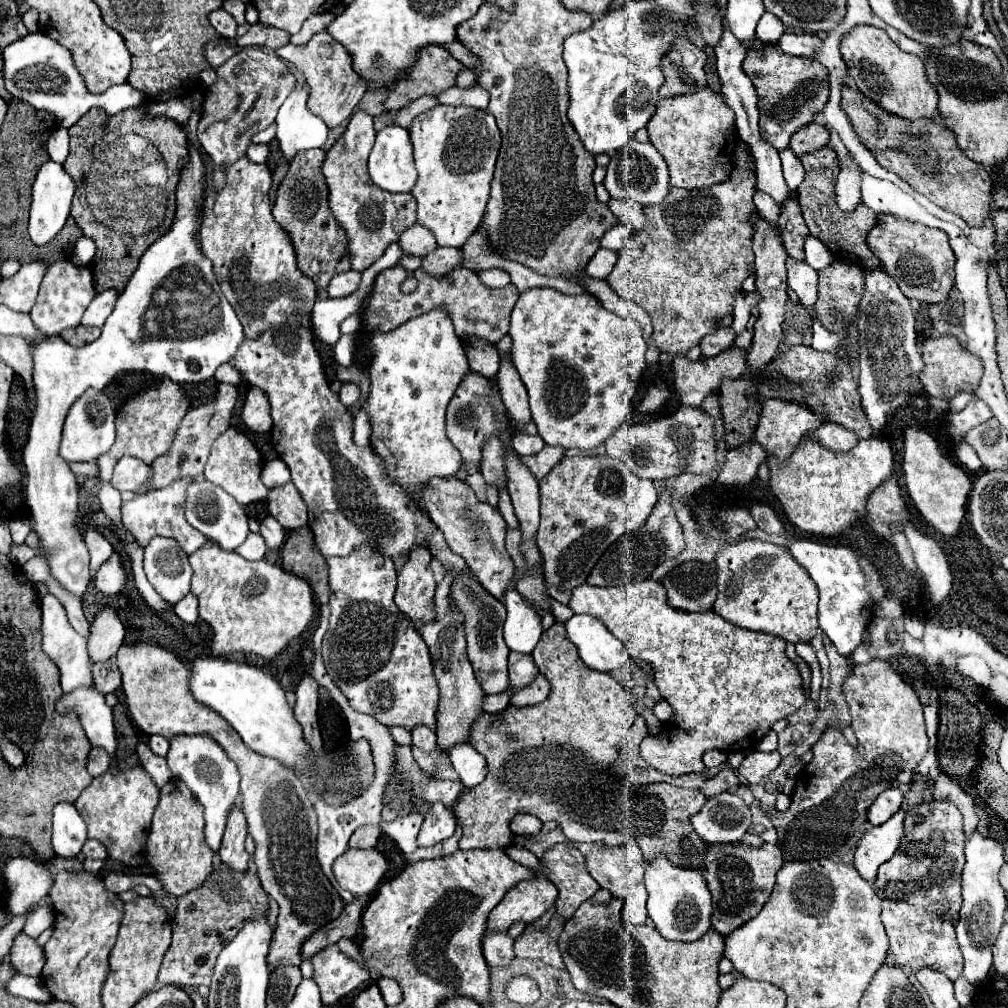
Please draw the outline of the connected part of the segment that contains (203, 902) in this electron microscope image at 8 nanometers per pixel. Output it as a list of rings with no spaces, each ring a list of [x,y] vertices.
[[[214,855],[212,871],[206,881],[198,889],[178,897],[176,905],[178,913],[172,919],[172,945],[166,951],[158,973],[158,987],[172,983],[210,987],[218,953],[238,935],[238,931],[246,925],[246,919],[258,919],[268,913],[270,897],[264,893],[256,871],[248,869],[238,873]]]

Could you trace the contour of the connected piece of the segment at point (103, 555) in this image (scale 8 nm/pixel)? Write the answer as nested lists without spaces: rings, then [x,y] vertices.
[[[94,528],[87,529],[84,541],[90,554],[89,568],[92,573],[95,573],[114,552],[113,547],[104,536]]]

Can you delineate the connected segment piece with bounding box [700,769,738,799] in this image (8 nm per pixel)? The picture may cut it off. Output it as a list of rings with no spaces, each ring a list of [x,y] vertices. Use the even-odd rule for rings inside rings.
[[[722,769],[720,773],[716,773],[716,775],[712,775],[704,781],[700,791],[706,799],[710,799],[710,797],[716,797],[716,795],[728,791],[728,787],[732,787],[736,783],[738,783],[738,777],[734,775],[734,771],[732,769]]]

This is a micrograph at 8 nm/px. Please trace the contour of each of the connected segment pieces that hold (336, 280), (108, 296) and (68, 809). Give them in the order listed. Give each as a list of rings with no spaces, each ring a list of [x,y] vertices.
[[[346,271],[346,273],[334,275],[328,285],[328,297],[342,297],[342,295],[346,297],[354,293],[354,289],[358,287],[358,281],[360,281],[358,271]]]
[[[106,289],[106,291],[98,293],[94,297],[94,301],[90,303],[90,307],[86,309],[80,323],[88,325],[88,327],[102,327],[104,321],[108,319],[108,315],[112,313],[112,309],[118,301],[118,295],[120,295],[120,291],[116,291],[116,289]]]
[[[60,803],[54,807],[54,829],[52,829],[52,849],[58,857],[74,859],[82,851],[86,835],[86,825],[72,803]]]

